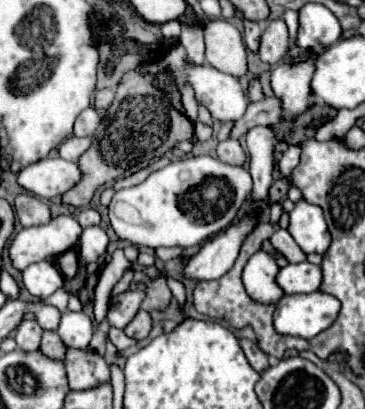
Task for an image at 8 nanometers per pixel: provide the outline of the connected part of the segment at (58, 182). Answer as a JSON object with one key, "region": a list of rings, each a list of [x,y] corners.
{"region":[[[62,158],[38,160],[18,174],[18,184],[40,198],[54,198],[68,192],[82,178],[78,162],[68,162]]]}

